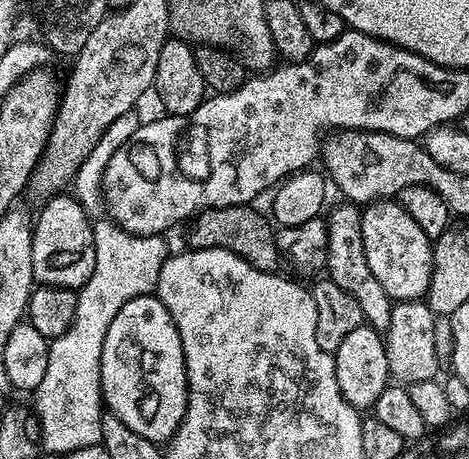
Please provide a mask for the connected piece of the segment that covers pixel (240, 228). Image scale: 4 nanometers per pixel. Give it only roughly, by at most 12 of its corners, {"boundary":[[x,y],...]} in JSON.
{"boundary":[[255,206],[204,208],[192,249],[224,248],[278,273],[272,221]]}

